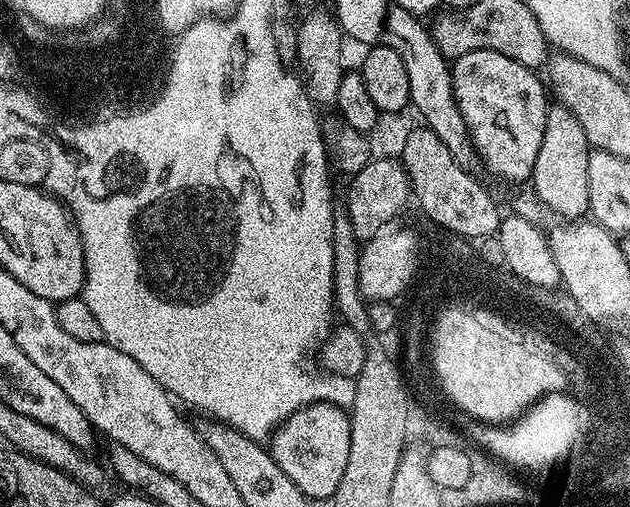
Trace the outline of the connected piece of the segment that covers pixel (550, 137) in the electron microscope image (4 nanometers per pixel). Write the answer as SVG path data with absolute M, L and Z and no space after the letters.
M555 102L547 109L545 134L541 142L541 150L537 150L535 169L531 171L529 181L535 197L547 208L548 213L559 215L559 218L579 218L590 206L589 190L589 156L592 147L587 143L585 130L581 130L581 122L569 109Z

